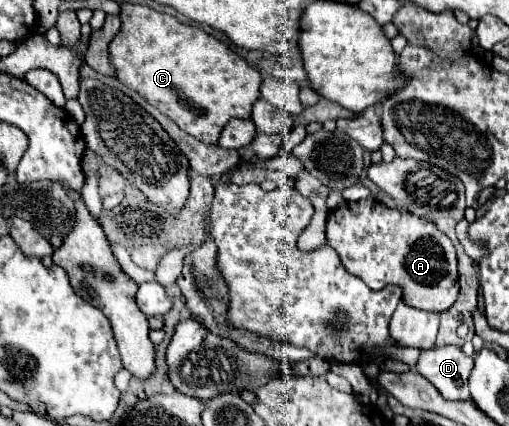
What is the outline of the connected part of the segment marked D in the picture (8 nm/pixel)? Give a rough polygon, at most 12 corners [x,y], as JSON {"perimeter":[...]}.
{"perimeter":[[459,347],[421,351],[417,371],[445,399],[469,399],[473,357]]}

